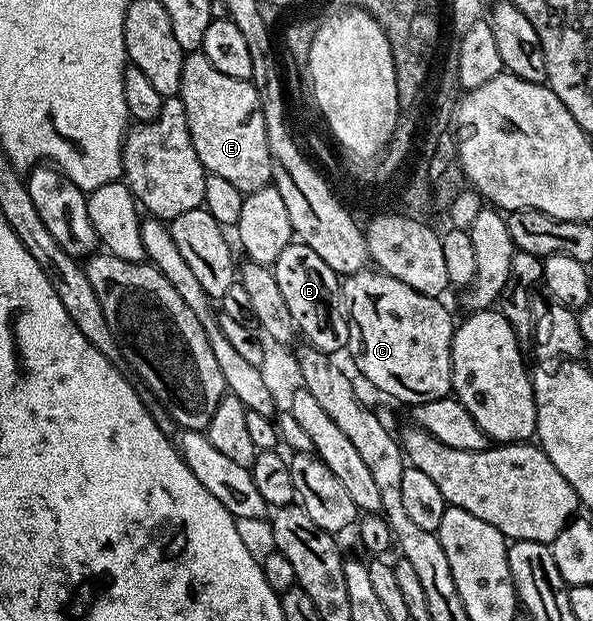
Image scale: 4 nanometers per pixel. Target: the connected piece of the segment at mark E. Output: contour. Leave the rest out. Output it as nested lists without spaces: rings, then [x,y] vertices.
[[[190,53],[186,55],[180,77],[180,97],[184,101],[184,113],[188,117],[188,129],[192,133],[196,157],[200,157],[209,174],[225,177],[243,193],[255,191],[271,182],[272,157],[268,153],[268,133],[264,125],[264,113],[260,109],[260,97],[251,80],[228,77],[228,73],[220,73],[220,69],[216,69],[206,55]]]

